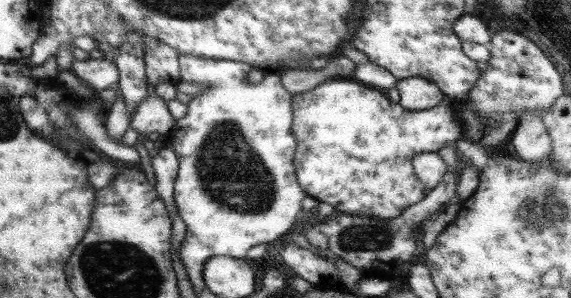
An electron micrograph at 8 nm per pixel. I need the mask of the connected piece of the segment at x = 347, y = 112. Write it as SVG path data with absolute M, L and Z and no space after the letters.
M350 77L324 81L308 91L291 96L291 108L291 132L296 140L293 157L296 182L305 196L330 204L334 214L357 215L359 218L398 217L425 197L424 188L413 173L413 157L419 153L437 152L450 142L464 139L462 121L456 117L454 107L446 101L430 109L410 111Z

